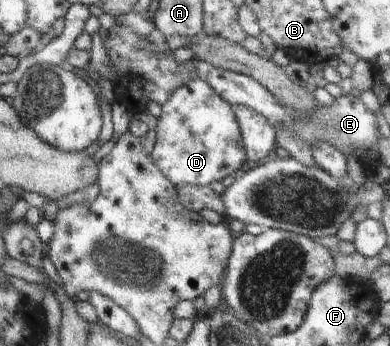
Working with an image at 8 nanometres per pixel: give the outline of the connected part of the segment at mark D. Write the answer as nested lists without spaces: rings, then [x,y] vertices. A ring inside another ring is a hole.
[[[194,79],[171,94],[171,97],[162,105],[162,115],[158,118],[154,132],[156,142],[150,151],[150,156],[161,173],[175,187],[183,184],[209,186],[214,181],[223,181],[228,175],[236,177],[245,168],[246,151],[232,106],[201,79]]]

